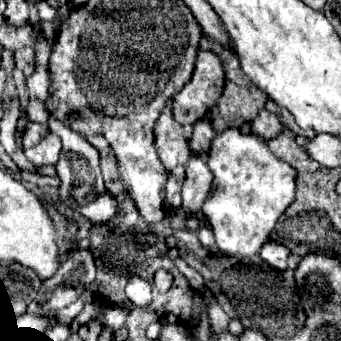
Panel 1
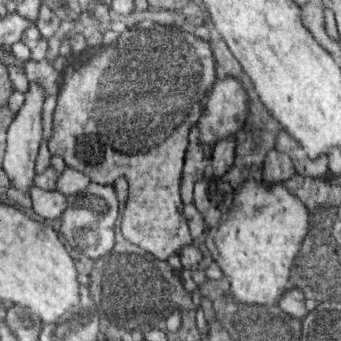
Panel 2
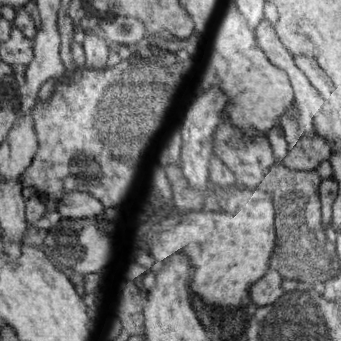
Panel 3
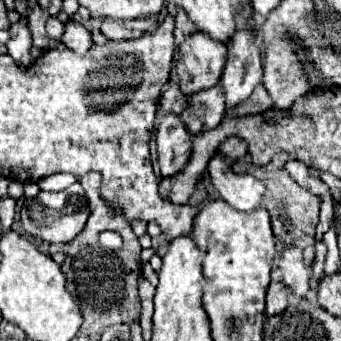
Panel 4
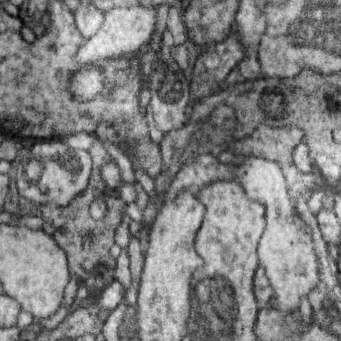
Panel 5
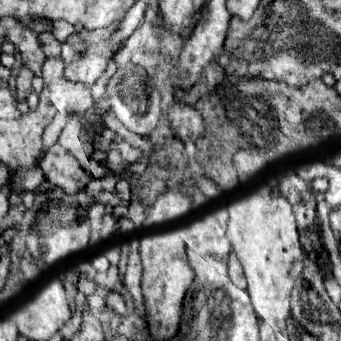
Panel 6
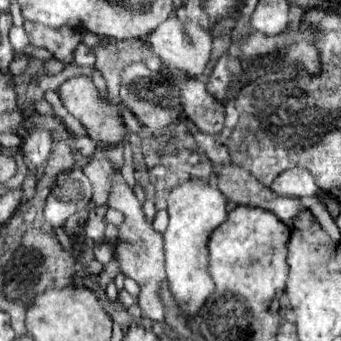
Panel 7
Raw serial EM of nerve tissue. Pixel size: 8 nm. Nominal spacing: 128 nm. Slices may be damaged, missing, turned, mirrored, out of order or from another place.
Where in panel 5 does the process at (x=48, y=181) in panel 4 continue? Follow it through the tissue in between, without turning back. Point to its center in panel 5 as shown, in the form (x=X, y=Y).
(x=82, y=142)

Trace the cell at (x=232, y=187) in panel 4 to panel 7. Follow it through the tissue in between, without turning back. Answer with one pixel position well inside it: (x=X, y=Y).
(x=318, y=289)

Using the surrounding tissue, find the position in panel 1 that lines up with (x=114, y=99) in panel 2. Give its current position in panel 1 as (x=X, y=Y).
(x=98, y=61)

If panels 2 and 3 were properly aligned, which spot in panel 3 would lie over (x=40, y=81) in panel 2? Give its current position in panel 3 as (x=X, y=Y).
(x=34, y=94)

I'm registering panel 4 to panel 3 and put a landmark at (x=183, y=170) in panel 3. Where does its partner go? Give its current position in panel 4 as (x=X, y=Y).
(x=208, y=150)

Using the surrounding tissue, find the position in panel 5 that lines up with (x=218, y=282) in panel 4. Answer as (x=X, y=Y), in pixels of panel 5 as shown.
(x=208, y=254)

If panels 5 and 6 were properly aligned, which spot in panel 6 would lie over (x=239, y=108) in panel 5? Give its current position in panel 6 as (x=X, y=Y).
(x=217, y=122)

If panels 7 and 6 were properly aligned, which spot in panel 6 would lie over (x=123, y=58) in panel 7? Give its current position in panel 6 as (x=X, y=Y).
(x=90, y=53)

